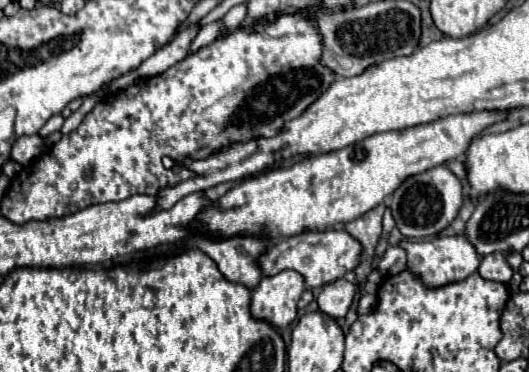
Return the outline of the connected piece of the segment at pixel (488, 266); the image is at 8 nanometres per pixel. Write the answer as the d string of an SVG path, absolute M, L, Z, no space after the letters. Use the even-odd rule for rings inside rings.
M488 254L480 260L480 266L478 266L478 274L484 278L484 280L494 280L494 282L502 282L502 284L508 284L510 278L512 278L512 268L508 266L504 254Z

